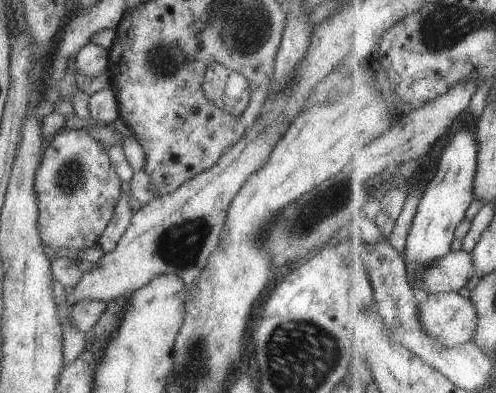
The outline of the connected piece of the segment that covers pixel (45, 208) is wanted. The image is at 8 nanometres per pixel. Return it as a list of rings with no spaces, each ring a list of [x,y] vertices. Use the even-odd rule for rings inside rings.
[[[67,126],[63,132],[56,130],[33,178],[41,242],[51,250],[67,248],[70,257],[78,250],[95,246],[119,200],[121,183],[107,152],[89,132],[69,130]]]

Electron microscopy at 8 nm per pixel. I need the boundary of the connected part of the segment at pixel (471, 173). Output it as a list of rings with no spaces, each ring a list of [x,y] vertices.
[[[464,124],[453,136],[446,149],[440,156],[435,176],[425,186],[424,195],[418,206],[417,214],[409,232],[407,248],[405,248],[404,259],[407,263],[407,272],[410,277],[417,278],[425,270],[429,270],[439,258],[447,256],[451,252],[451,244],[455,240],[455,230],[457,226],[466,219],[467,210],[473,204],[475,198],[475,176],[477,176],[477,166],[479,162],[479,141],[477,140],[476,128],[471,130]]]

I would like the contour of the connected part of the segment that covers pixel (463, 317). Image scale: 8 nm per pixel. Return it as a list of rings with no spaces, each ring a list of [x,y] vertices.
[[[457,292],[432,293],[422,296],[419,303],[419,320],[423,330],[437,338],[445,348],[455,348],[459,344],[465,344],[472,340],[479,328],[479,312],[475,308],[475,302],[471,296],[461,296]]]

